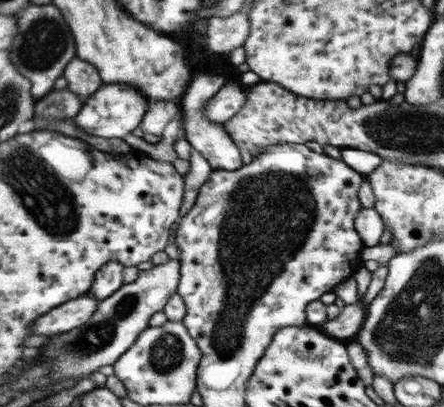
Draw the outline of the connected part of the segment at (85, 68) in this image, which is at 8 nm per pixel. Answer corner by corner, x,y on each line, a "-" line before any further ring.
74,59
65,71
65,76
69,78
70,89
78,93
79,97
93,97
104,85
100,69
94,67
94,63
84,61
84,59

